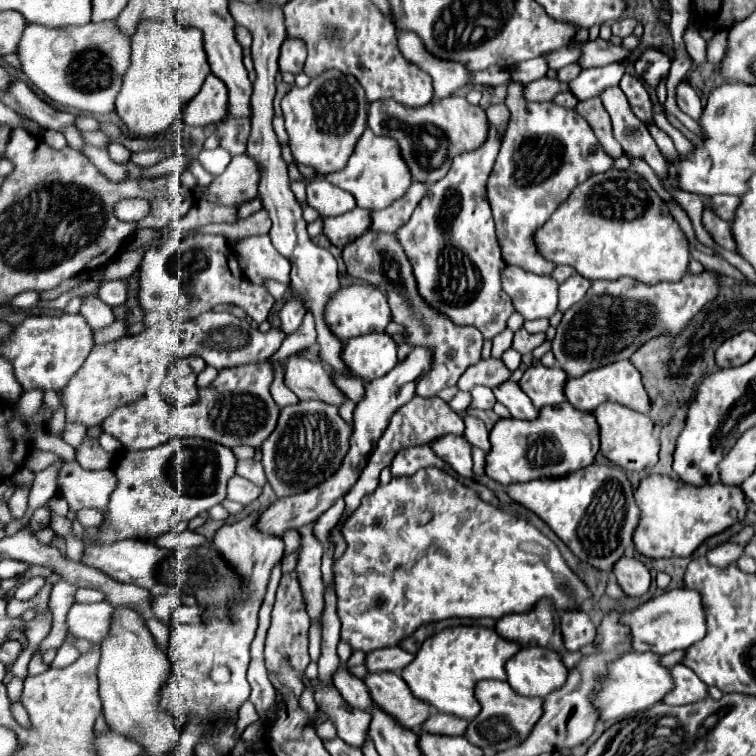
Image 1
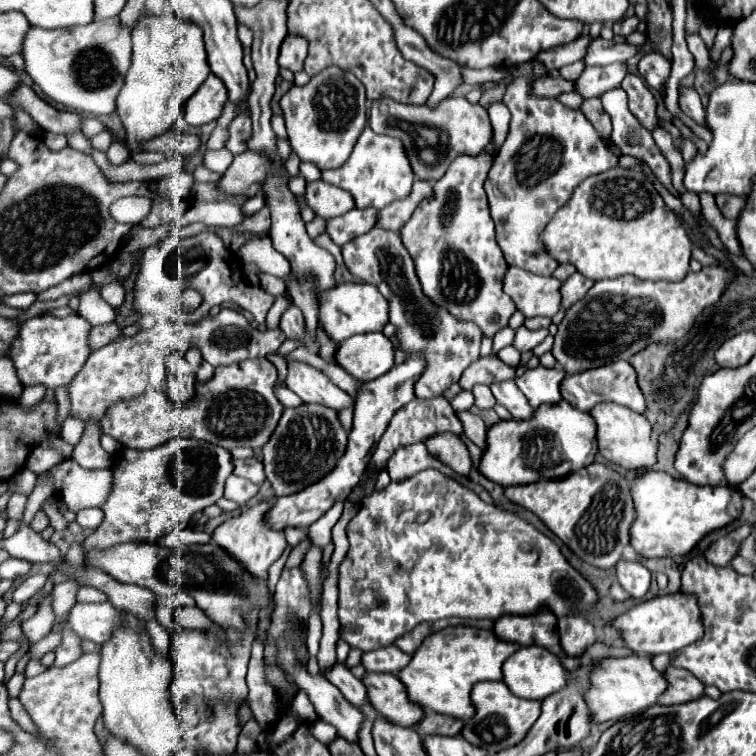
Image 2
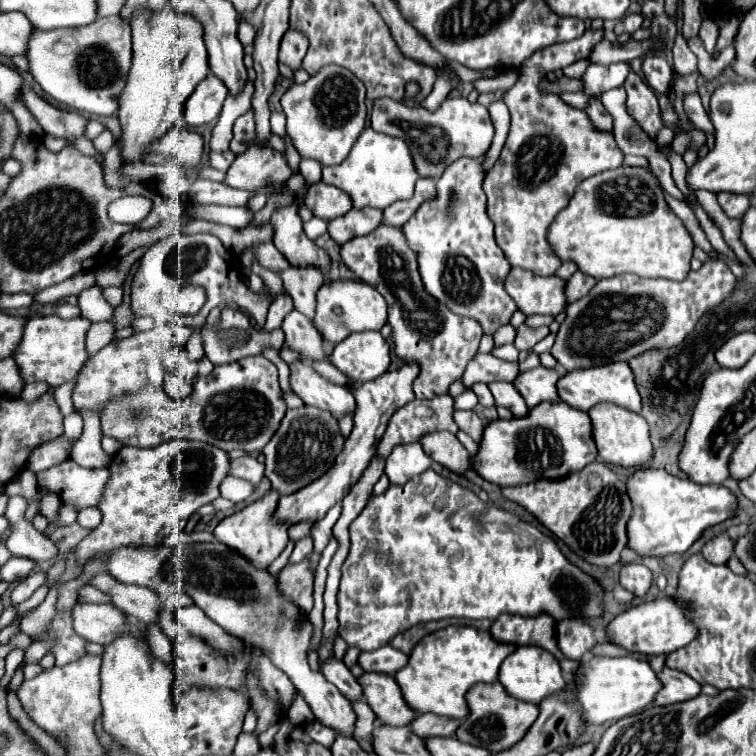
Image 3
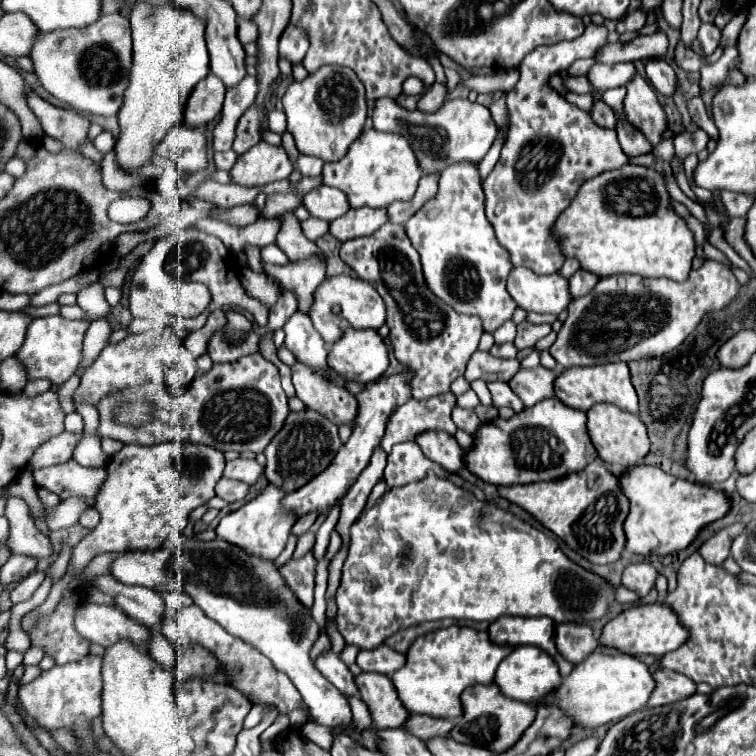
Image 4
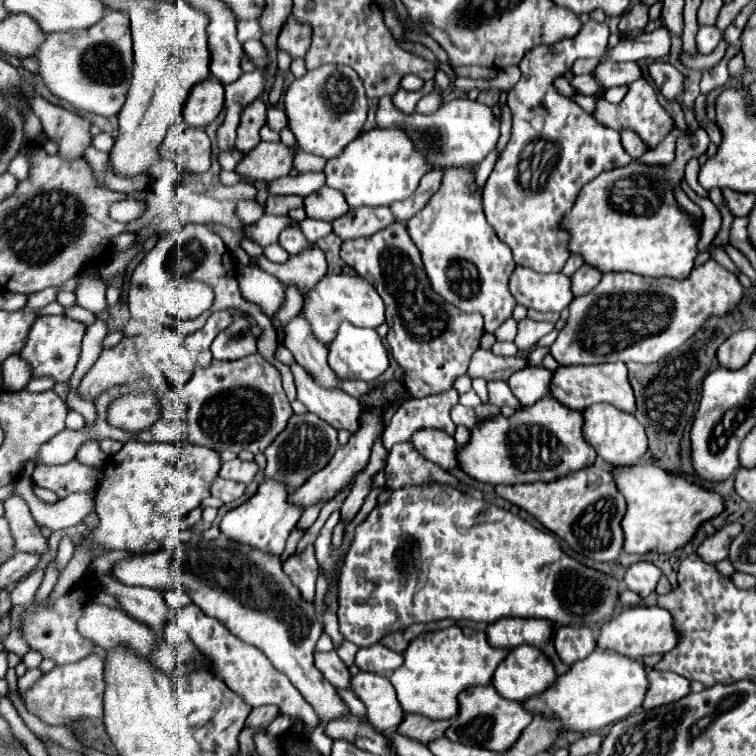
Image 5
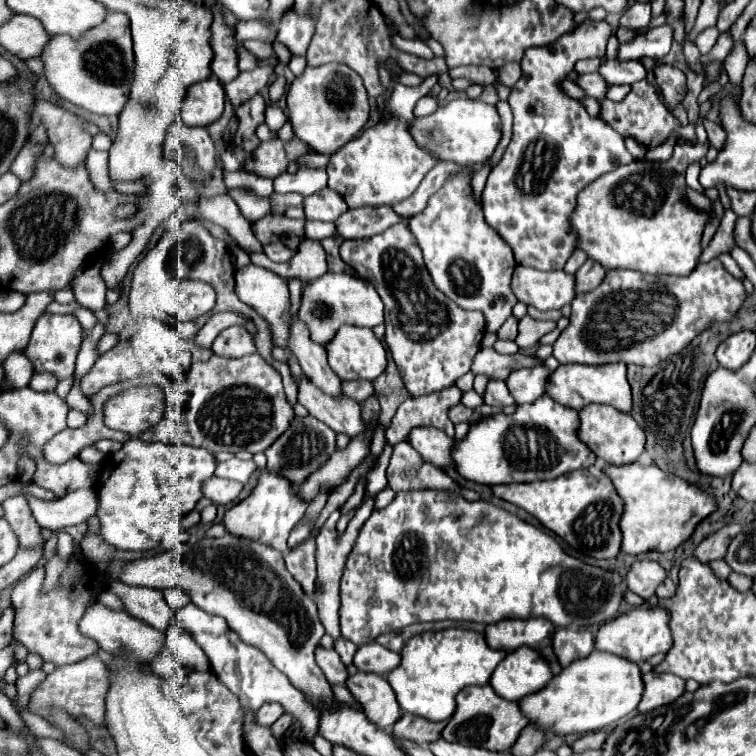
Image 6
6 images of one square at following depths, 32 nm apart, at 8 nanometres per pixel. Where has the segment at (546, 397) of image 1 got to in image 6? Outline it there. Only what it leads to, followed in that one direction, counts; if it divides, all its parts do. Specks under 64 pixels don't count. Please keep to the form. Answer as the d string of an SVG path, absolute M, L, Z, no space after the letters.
M534 366L534 368L520 368L508 376L506 386L516 400L516 404L532 404L536 398L544 394L546 380L550 376L550 370L546 366Z

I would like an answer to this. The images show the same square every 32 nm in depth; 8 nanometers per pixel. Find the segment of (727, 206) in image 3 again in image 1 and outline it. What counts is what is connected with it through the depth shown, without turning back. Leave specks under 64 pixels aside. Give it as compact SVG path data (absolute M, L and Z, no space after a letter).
M714 196L712 206L716 214L724 220L732 220L732 212L736 212L736 204L740 204L740 198L736 196Z

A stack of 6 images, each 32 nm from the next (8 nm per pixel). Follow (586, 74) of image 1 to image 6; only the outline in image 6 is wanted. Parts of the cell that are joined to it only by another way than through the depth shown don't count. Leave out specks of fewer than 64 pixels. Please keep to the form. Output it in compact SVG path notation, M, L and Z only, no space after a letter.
M608 60L600 66L600 74L610 86L614 86L614 84L634 84L636 80L644 80L648 72L640 60Z

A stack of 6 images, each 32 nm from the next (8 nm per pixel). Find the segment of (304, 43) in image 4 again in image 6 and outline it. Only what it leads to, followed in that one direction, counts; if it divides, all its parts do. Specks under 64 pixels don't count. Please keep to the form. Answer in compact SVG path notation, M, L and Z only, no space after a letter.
M288 8L278 24L278 40L296 56L304 56L312 38L312 20L308 16L296 16L294 8Z

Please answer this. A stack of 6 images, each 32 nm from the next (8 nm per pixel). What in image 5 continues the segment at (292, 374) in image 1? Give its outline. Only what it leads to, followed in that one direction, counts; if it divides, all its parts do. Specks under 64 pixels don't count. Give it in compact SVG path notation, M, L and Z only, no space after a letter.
M290 364L294 382L298 388L298 400L308 408L308 412L320 416L320 420L326 420L336 430L348 430L350 434L358 432L360 428L360 414L362 406L360 400L348 396L342 390L326 390L314 382L300 364Z

